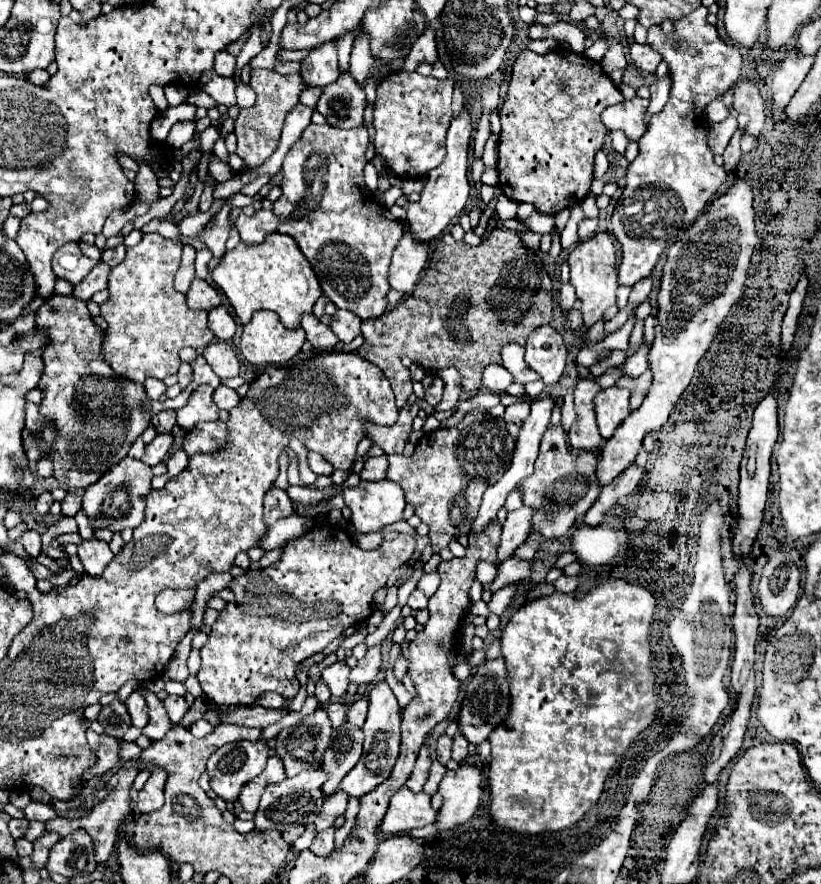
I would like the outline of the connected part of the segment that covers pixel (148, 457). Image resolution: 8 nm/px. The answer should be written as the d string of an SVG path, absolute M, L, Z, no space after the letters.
M159 434L149 446L145 446L145 454L143 454L143 462L147 466L157 466L159 462L163 462L169 454L169 448L173 444L173 436L171 434Z

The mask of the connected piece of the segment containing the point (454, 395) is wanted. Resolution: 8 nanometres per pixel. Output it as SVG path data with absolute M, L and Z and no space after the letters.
M445 368L439 370L437 376L443 380L445 384L445 392L443 392L443 400L439 402L437 410L449 410L453 402L459 400L461 396L461 374L457 372L457 368Z

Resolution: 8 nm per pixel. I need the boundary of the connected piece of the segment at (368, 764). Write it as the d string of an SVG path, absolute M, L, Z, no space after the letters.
M387 682L375 684L369 692L369 714L363 724L363 732L365 732L363 756L361 756L359 764L341 780L341 784L339 784L341 792L345 792L347 796L361 798L363 794L375 790L379 784L383 784L389 778L389 774L395 766L397 754L399 754L399 744L401 744L401 728L399 726L401 726L401 708L397 704L397 698L393 696Z

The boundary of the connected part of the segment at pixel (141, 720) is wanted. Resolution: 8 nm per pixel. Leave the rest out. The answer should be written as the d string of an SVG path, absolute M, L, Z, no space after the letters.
M133 692L127 700L125 700L125 706L127 706L127 712L131 716L131 722L133 726L137 728L143 728L147 724L147 706L145 706L145 698L141 692Z

